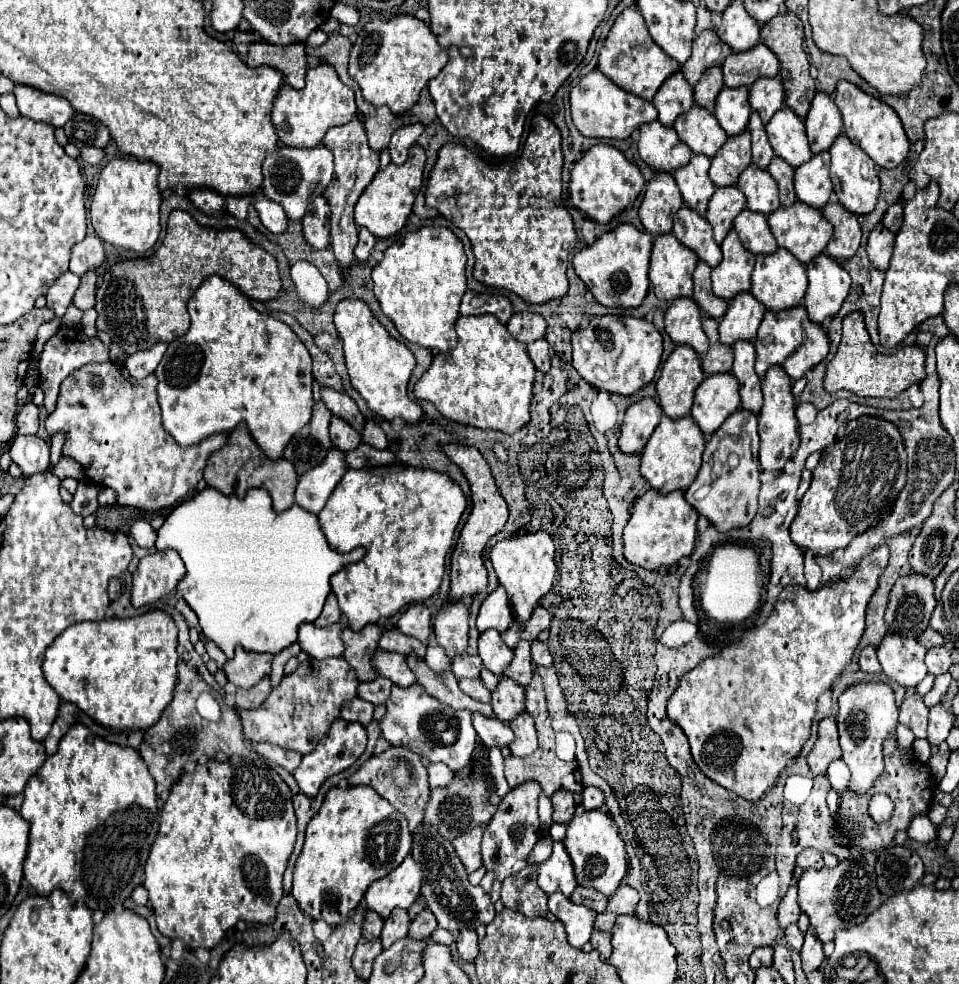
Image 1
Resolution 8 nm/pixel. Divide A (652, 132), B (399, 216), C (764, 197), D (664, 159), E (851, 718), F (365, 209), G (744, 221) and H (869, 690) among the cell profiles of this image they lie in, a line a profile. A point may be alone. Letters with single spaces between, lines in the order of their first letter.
A D
B F
C
E H
G

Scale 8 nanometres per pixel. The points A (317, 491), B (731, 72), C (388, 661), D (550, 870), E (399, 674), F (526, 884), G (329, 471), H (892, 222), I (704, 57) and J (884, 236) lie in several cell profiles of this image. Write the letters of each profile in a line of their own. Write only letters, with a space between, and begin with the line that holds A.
A G
B
C E
D
F
H
I
J

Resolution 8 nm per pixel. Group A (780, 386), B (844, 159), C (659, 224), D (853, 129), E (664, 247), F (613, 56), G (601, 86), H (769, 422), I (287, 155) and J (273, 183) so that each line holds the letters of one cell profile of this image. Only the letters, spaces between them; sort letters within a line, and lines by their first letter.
A H
B
C
D
E
F
G
I J

